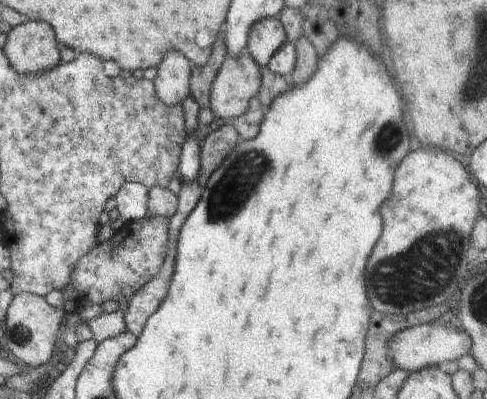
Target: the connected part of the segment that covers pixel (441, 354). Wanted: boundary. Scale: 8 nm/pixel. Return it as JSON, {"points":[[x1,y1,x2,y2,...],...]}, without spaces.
{"points":[[430,323,412,328,402,329,387,342,387,356,396,369,402,369,408,374,418,372,429,366,444,366,445,363,457,361,464,354,468,354,466,340,468,336,456,328,433,326]]}

